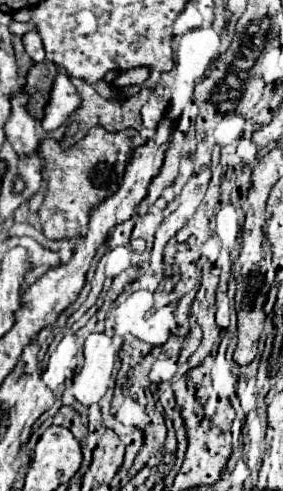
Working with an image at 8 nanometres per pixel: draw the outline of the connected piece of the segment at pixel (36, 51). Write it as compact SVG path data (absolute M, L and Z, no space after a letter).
M35 31L25 33L25 35L23 35L23 45L25 45L27 55L29 55L33 61L41 63L41 61L45 59L45 49L43 49L43 43L41 43L39 33L35 33Z

